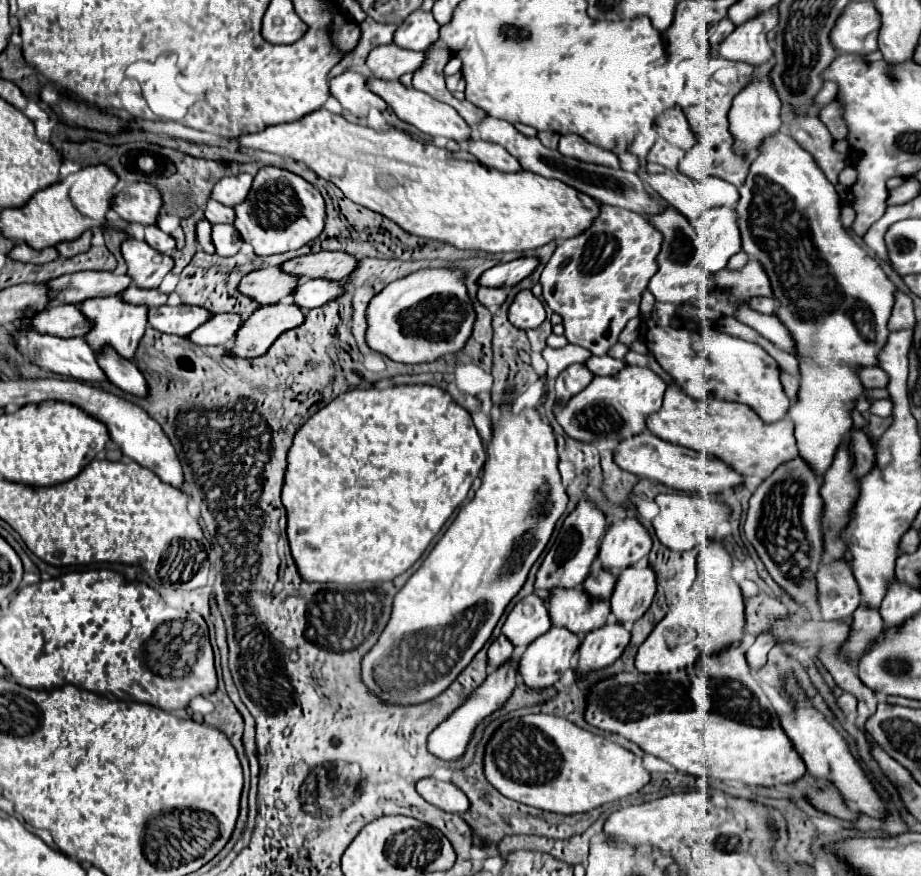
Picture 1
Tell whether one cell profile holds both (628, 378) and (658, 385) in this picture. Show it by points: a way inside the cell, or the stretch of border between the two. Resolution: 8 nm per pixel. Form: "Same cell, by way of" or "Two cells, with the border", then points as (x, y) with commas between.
Same cell, by way of (638, 388), (655, 382)

